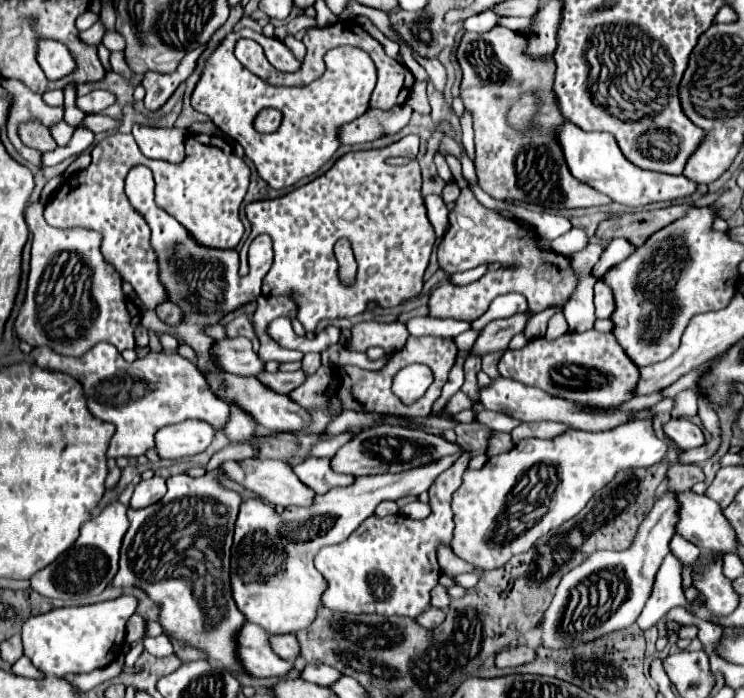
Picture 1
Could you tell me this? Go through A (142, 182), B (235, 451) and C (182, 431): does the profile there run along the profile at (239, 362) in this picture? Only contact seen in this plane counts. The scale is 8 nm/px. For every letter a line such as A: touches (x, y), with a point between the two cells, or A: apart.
A: touches (213, 355)
B: apart
C: apart

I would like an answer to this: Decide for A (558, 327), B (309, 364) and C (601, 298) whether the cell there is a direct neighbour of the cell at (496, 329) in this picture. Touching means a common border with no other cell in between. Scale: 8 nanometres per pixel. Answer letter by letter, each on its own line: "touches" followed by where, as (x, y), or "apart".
A: apart
B: apart
C: apart

